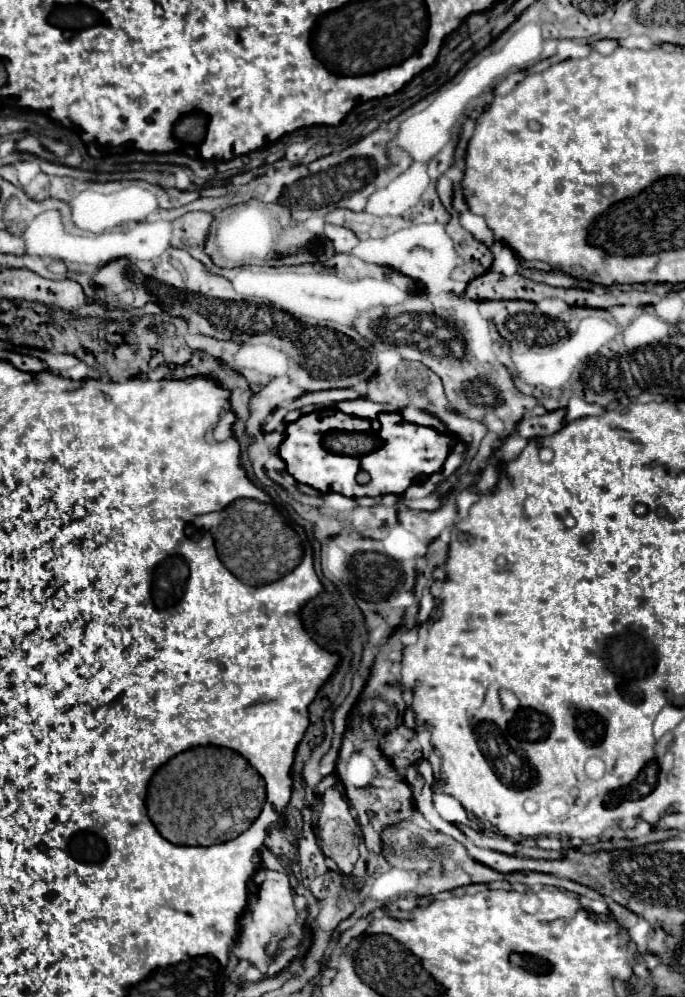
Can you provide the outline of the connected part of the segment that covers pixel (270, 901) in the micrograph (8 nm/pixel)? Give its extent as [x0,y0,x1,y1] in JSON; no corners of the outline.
[233,868,299,978]

